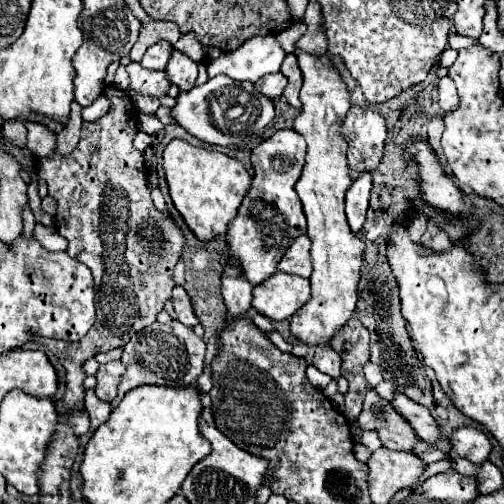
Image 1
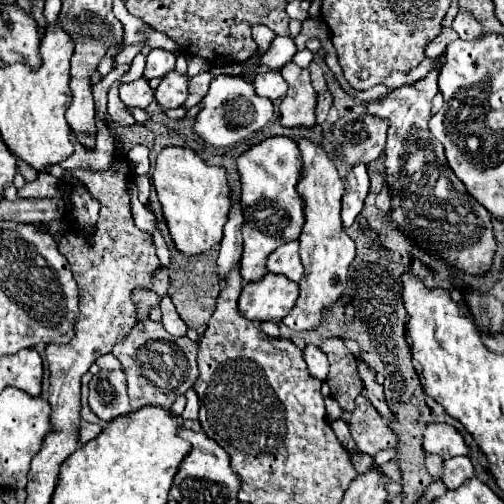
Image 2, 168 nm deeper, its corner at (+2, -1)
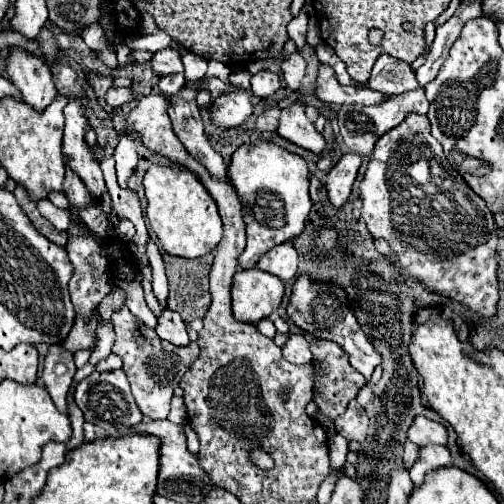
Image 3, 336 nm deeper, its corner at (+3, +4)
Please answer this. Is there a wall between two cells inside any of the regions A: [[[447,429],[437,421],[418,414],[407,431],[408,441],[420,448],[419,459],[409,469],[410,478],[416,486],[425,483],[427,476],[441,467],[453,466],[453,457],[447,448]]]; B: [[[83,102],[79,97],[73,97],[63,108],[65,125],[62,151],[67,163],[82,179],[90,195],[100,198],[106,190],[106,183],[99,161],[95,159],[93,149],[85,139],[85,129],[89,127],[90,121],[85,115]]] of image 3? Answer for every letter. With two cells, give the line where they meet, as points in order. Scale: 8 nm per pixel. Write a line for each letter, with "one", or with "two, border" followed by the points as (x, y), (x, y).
A: two, border (446, 446), (430, 443), (419, 447)
B: one

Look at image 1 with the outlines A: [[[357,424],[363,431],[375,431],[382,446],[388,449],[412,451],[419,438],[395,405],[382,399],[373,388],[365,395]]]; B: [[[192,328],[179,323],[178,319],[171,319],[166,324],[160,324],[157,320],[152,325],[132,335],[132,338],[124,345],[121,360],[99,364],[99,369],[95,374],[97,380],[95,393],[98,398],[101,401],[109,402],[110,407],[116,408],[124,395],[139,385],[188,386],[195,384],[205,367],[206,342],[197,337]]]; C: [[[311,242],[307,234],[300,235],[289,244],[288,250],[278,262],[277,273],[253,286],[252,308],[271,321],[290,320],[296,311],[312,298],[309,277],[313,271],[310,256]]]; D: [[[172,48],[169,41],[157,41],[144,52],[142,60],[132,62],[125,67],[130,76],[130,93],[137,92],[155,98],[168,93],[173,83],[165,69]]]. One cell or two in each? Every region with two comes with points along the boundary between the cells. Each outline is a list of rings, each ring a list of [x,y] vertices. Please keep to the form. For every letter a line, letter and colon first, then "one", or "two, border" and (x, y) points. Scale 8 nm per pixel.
A: one
B: two, border (121, 360), (124, 371), (120, 376), (116, 393), (108, 401)
C: two, border (277, 271), (293, 274), (308, 278)
D: two, border (139, 63), (146, 68), (164, 70)

